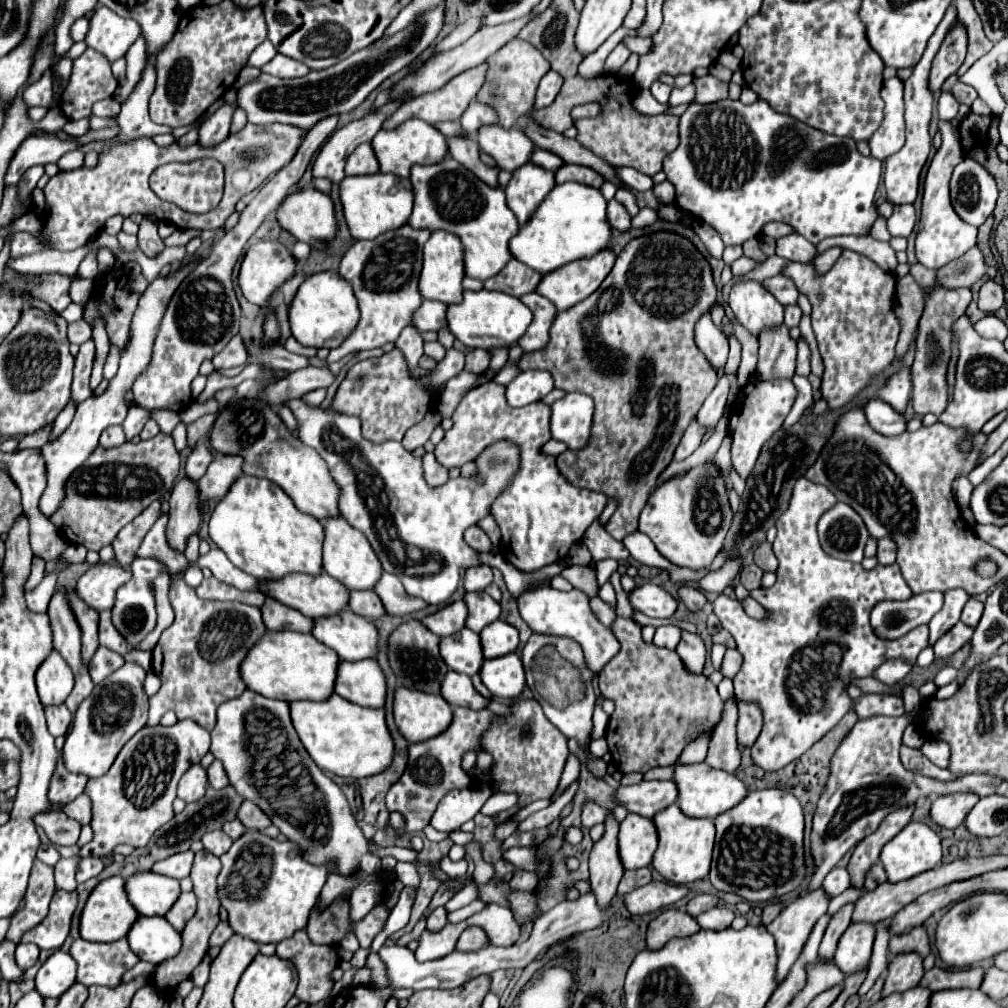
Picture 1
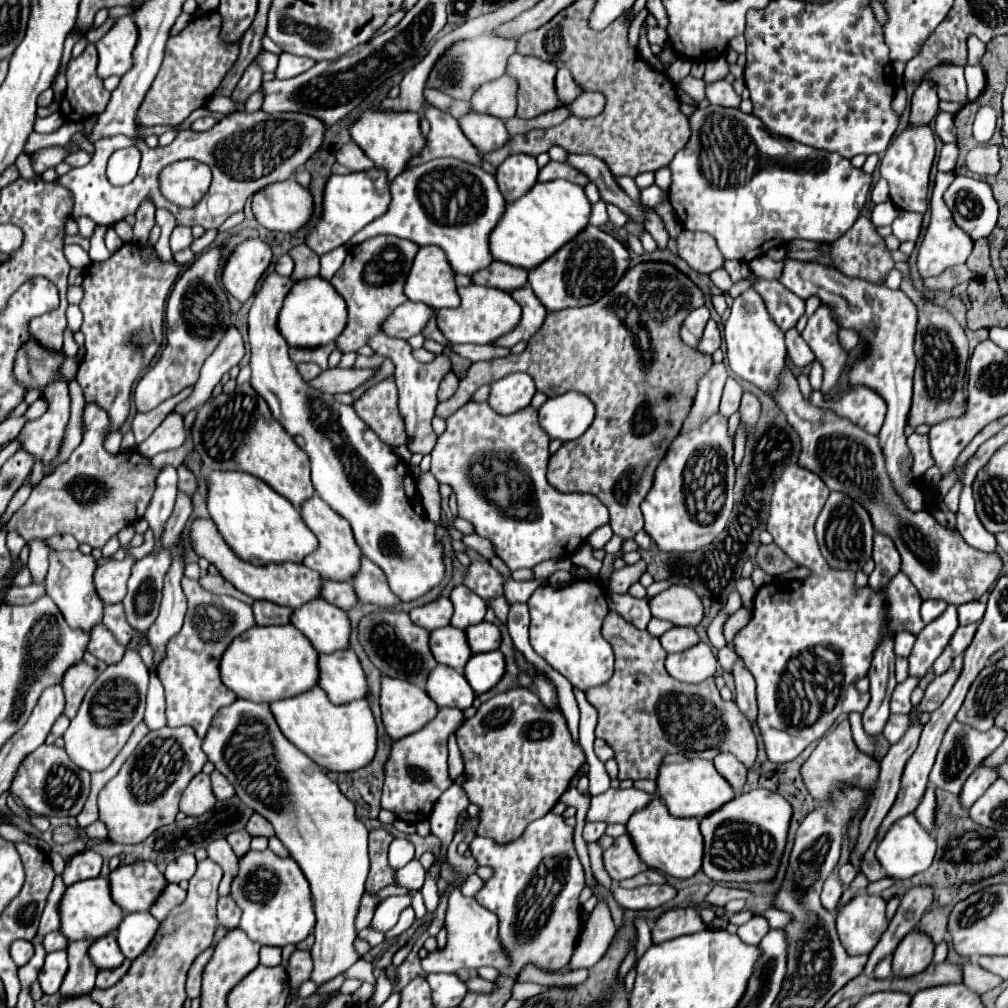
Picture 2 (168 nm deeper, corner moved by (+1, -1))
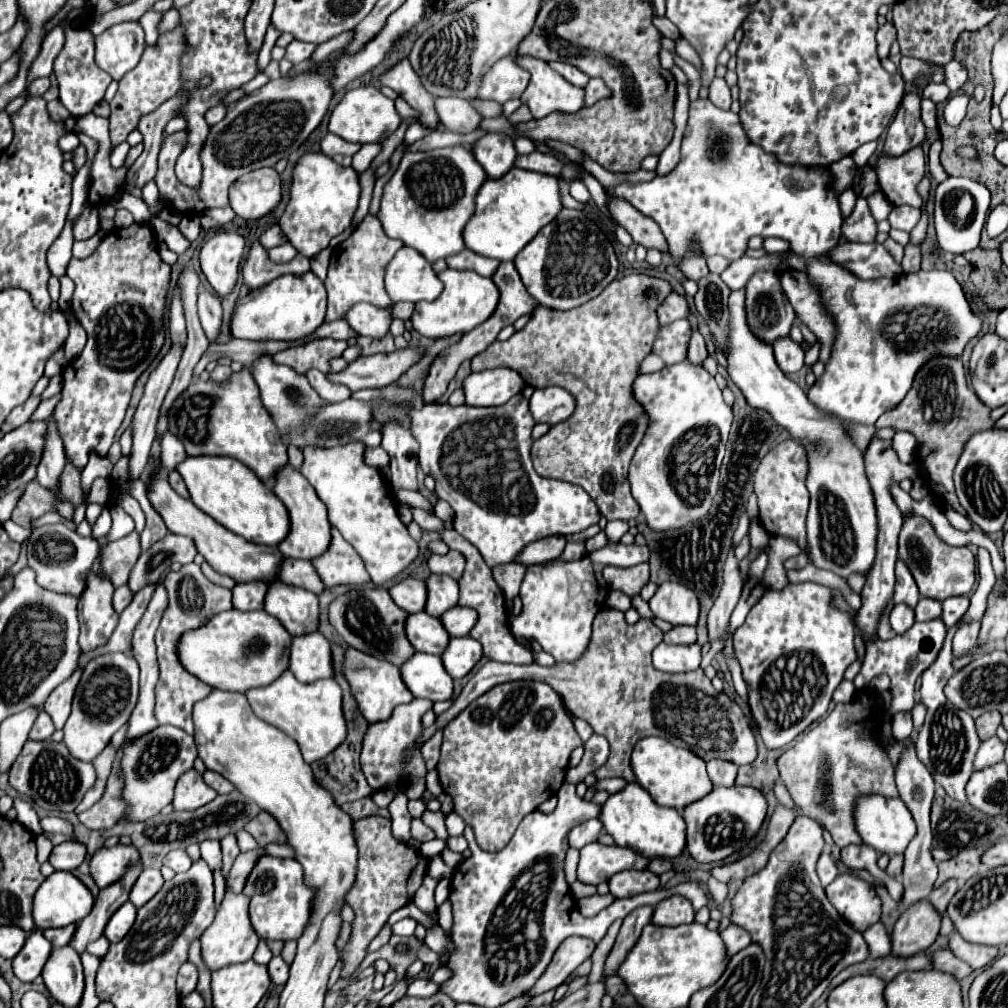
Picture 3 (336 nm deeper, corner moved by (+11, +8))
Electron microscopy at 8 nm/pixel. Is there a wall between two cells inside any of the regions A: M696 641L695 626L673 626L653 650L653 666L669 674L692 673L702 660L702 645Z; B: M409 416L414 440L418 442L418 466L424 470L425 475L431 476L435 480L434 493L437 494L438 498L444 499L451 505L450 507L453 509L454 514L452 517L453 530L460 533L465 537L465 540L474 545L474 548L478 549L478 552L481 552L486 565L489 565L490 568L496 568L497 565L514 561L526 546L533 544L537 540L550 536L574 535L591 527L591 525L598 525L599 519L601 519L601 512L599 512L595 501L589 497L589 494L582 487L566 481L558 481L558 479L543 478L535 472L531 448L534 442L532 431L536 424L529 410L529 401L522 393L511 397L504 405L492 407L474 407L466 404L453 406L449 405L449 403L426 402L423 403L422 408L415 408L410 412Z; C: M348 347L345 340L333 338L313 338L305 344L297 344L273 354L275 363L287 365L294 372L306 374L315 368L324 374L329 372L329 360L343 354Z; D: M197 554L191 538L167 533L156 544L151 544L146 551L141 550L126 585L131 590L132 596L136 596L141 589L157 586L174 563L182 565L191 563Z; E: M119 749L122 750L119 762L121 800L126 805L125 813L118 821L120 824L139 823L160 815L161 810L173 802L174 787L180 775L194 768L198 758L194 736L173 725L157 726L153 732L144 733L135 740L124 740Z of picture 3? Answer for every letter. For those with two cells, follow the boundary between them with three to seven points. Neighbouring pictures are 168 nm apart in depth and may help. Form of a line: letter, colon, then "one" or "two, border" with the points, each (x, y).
A: two, border (662, 642), (674, 644), (690, 644), (695, 642)
B: one
C: one
D: one
E: one

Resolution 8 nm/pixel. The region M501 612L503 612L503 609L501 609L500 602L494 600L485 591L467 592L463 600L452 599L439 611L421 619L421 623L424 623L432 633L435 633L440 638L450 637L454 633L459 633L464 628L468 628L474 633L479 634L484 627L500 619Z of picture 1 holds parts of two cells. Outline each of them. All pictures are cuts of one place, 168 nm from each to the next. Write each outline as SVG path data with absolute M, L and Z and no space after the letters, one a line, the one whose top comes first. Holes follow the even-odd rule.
M485 591L467 592L463 600L469 612L466 628L477 634L493 621L500 619L500 614L503 612L500 602L494 600Z
M452 599L439 611L421 619L421 623L440 638L450 637L466 628L468 615L468 606L465 601Z

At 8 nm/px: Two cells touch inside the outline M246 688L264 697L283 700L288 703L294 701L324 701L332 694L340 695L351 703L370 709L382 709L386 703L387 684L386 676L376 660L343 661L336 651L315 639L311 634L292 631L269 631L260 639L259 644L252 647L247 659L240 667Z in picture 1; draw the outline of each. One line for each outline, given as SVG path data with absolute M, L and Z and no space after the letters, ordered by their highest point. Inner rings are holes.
M269 631L252 647L241 665L246 688L264 697L294 701L324 701L335 694L340 656L311 634Z
M341 660L334 690L360 707L382 709L386 703L386 676L376 660Z

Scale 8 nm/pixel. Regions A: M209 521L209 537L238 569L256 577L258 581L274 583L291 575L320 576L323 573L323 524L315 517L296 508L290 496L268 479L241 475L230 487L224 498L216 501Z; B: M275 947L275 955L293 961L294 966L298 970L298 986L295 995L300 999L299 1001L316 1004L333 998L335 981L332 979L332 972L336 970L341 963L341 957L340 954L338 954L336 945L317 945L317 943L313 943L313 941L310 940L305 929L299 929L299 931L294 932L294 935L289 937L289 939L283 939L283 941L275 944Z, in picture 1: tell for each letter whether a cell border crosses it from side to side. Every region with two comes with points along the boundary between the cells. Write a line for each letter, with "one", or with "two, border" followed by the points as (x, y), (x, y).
A: one
B: one

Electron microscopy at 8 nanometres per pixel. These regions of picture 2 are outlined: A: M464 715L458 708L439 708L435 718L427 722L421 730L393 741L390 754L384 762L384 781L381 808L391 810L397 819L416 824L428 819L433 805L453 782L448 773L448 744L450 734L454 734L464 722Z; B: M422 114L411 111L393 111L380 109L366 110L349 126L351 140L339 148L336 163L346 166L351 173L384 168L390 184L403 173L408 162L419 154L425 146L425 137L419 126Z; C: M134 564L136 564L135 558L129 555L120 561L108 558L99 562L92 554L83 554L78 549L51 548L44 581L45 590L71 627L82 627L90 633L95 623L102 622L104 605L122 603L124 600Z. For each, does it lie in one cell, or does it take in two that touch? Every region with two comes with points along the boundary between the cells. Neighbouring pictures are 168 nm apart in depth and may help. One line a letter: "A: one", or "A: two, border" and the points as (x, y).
A: one
B: two, border (351, 141), (364, 153), (375, 166)
C: two, border (99, 562), (93, 573), (93, 582), (96, 593), (104, 604)

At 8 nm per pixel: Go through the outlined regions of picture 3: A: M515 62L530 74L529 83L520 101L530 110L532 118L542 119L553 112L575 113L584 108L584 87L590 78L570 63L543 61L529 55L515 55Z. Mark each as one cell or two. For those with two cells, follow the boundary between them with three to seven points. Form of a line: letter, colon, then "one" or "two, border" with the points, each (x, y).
A: two, border (549, 62), (548, 64), (569, 82), (583, 88)

